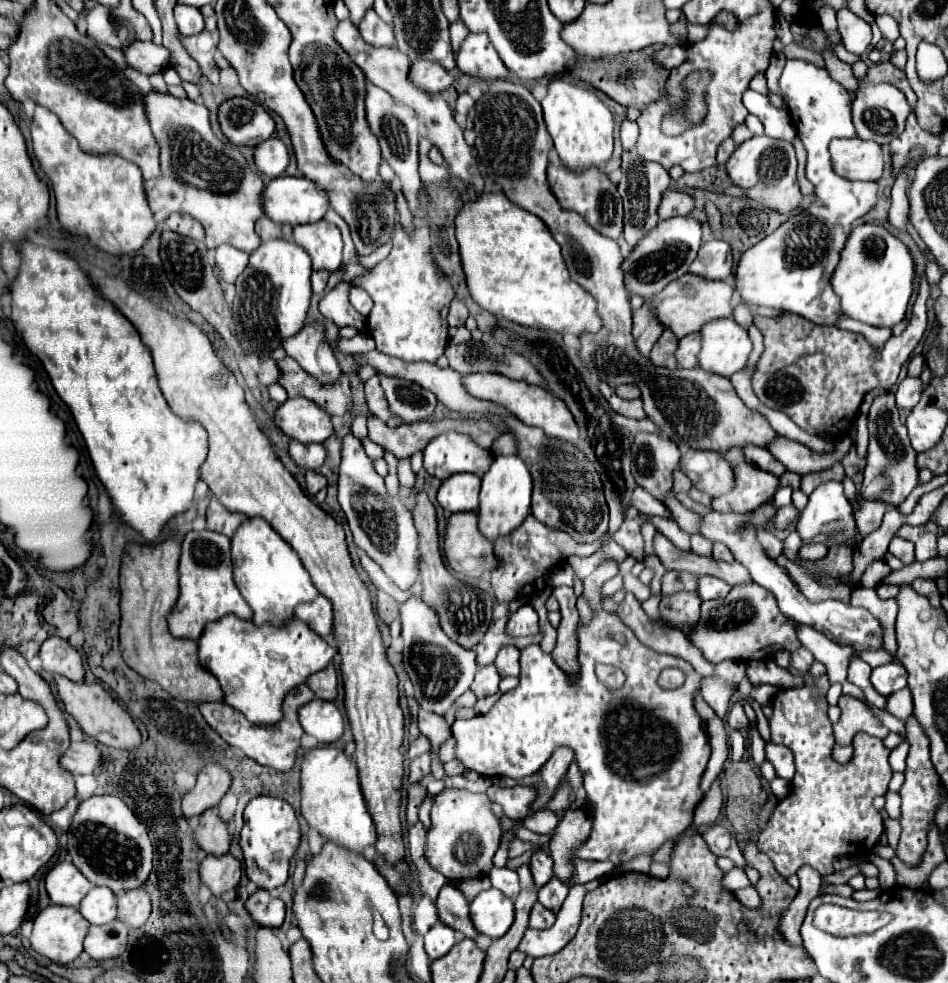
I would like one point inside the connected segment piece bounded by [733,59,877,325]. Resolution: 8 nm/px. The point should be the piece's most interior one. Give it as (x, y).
(790, 269)

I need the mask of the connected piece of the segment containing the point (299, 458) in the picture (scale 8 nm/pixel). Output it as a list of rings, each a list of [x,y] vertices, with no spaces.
[[[291,439],[291,443],[289,443],[289,455],[291,455],[291,459],[299,467],[315,471],[315,469],[319,469],[325,463],[327,451],[325,451],[325,447],[321,443],[303,445],[303,443],[297,443],[295,439]]]

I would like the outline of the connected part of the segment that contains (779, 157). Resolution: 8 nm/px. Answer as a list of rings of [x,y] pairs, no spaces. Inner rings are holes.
[[[767,135],[751,137],[743,145],[739,145],[725,163],[727,175],[735,187],[741,187],[747,201],[755,201],[765,205],[781,215],[791,215],[801,205],[801,191],[797,183],[797,159],[791,143],[783,143],[779,139],[771,139]]]

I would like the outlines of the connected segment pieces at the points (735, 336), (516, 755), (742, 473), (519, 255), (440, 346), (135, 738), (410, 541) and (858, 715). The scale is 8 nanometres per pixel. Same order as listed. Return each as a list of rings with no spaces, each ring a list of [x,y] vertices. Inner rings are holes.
[[[733,317],[715,319],[699,329],[701,349],[699,367],[707,373],[731,377],[741,371],[751,353],[751,341],[743,327],[735,323]]]
[[[603,613],[599,617],[593,617],[591,623],[587,627],[581,627],[579,625],[579,663],[581,663],[581,671],[575,679],[569,679],[551,659],[551,655],[545,655],[541,651],[539,645],[529,645],[521,651],[521,677],[519,677],[519,687],[509,691],[509,693],[503,693],[501,699],[493,705],[493,709],[485,715],[475,715],[473,719],[469,721],[455,721],[451,731],[453,731],[453,737],[457,739],[457,759],[471,771],[477,771],[479,775],[485,775],[485,777],[495,777],[495,775],[505,775],[505,777],[513,777],[513,779],[521,779],[521,777],[527,777],[527,775],[533,775],[547,759],[549,755],[559,747],[559,745],[569,745],[573,751],[575,751],[575,759],[583,771],[583,781],[585,781],[585,791],[587,791],[587,801],[591,803],[591,809],[593,809],[593,817],[595,817],[595,823],[593,823],[593,831],[589,835],[589,839],[575,851],[577,857],[585,857],[585,859],[597,859],[597,861],[607,861],[607,859],[613,859],[617,865],[641,855],[641,853],[651,853],[653,849],[659,849],[665,841],[673,839],[673,837],[679,837],[681,833],[685,833],[689,829],[689,825],[693,823],[693,813],[695,813],[695,807],[697,803],[703,799],[703,791],[701,791],[701,777],[703,777],[703,771],[707,767],[707,761],[709,761],[709,739],[703,731],[703,723],[701,723],[701,717],[697,715],[695,707],[693,707],[693,697],[695,697],[695,691],[701,689],[701,675],[697,675],[697,671],[693,671],[693,667],[689,663],[685,663],[683,659],[677,659],[673,655],[665,655],[665,653],[655,653],[653,649],[645,647],[635,635],[633,631],[617,617],[617,615],[609,615],[609,613]],[[613,633],[619,633],[619,638],[613,639]],[[595,663],[605,663],[605,665],[613,665],[613,667],[619,667],[623,673],[625,673],[625,685],[617,691],[609,691],[607,687],[603,687],[599,681],[597,681],[597,675],[593,673],[595,669]],[[665,667],[677,667],[685,673],[685,683],[673,691],[665,691],[657,685],[657,697],[653,695],[653,687],[655,687],[655,679],[659,677],[659,673],[665,669]]]
[[[743,463],[735,467],[737,485],[731,493],[713,499],[715,511],[733,511],[733,513],[747,513],[763,505],[769,497],[775,495],[779,487],[779,479],[753,463]]]
[[[485,191],[479,195],[479,199],[467,201],[455,217],[455,235],[459,241],[459,255],[467,279],[467,289],[473,301],[487,309],[491,315],[505,317],[529,327],[551,329],[557,333],[581,335],[581,331],[601,329],[601,319],[595,311],[595,299],[571,279],[561,257],[561,247],[551,237],[545,223],[537,215],[511,203],[503,193]]]
[[[421,195],[421,207],[413,215],[415,219],[415,235],[409,237],[401,229],[395,227],[393,233],[393,249],[389,257],[375,267],[371,267],[365,275],[353,279],[351,285],[361,287],[373,299],[371,315],[367,317],[369,335],[377,343],[377,351],[405,359],[405,361],[429,361],[435,363],[447,343],[447,311],[449,303],[455,297],[453,287],[445,277],[441,277],[435,269],[435,261],[429,245],[429,225],[425,217],[425,195]]]
[[[53,675],[53,679],[57,683],[59,697],[65,703],[65,711],[79,723],[79,727],[83,729],[85,735],[93,737],[95,741],[99,741],[107,747],[115,747],[115,749],[131,751],[141,745],[141,733],[139,733],[137,725],[133,723],[129,713],[101,685],[85,685],[85,683],[79,685],[79,683],[73,683],[59,675]]]
[[[353,433],[345,435],[341,441],[337,499],[347,517],[355,545],[363,549],[399,589],[407,591],[419,577],[417,529],[413,525],[411,511],[397,499],[389,497],[383,477],[375,473],[371,459],[365,455],[361,441]]]
[[[841,695],[839,697],[839,709],[841,717],[837,723],[833,723],[833,733],[835,733],[835,743],[837,745],[851,745],[853,737],[857,733],[867,733],[875,735],[879,739],[885,739],[889,735],[889,729],[879,725],[879,717],[859,699],[851,695]]]

